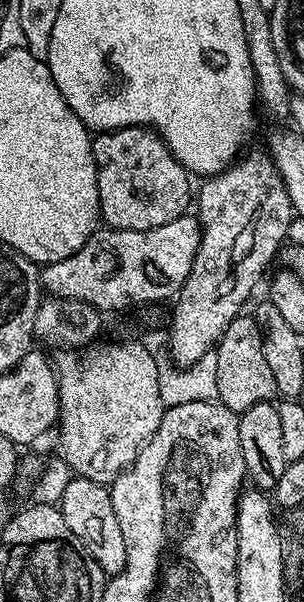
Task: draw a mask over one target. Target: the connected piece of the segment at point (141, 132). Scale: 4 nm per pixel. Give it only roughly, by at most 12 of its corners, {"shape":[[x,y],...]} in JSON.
{"shape":[[152,130],[93,139],[101,219],[159,229],[191,207],[190,172]]}

